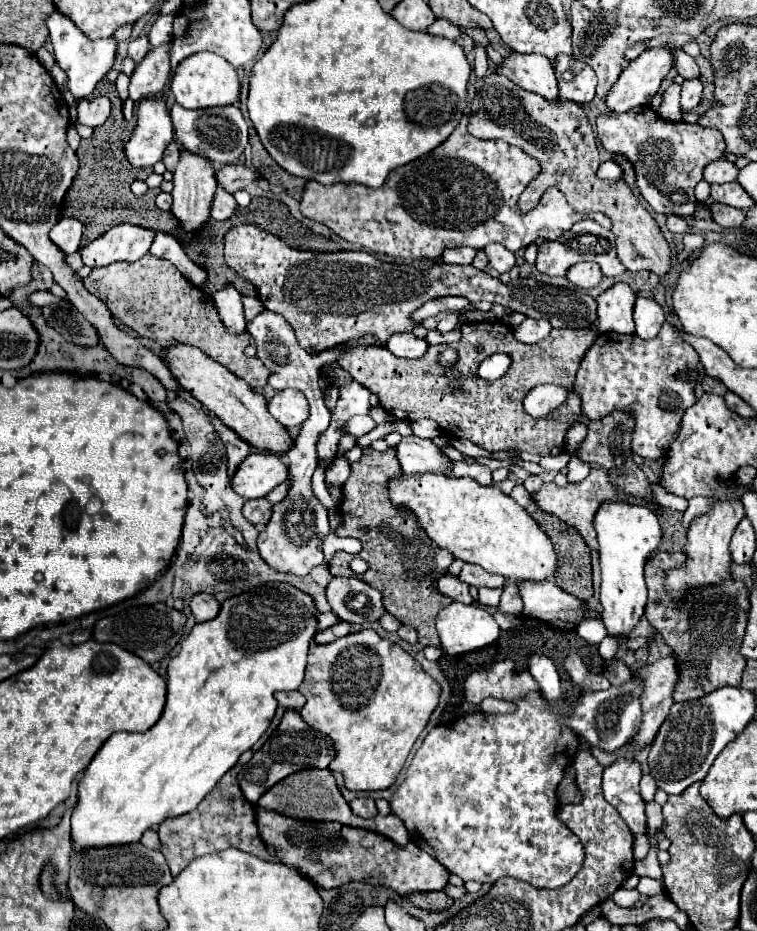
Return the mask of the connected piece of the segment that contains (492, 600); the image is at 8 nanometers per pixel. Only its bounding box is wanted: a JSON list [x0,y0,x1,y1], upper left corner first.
[479,588,501,606]

